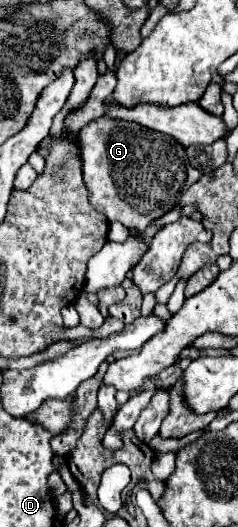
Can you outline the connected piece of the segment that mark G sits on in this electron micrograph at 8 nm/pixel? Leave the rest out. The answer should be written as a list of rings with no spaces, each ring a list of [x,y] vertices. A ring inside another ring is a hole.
[[[98,117],[96,121],[88,123],[86,127],[80,129],[80,151],[82,151],[82,163],[84,163],[84,181],[90,191],[90,203],[106,215],[108,221],[118,221],[126,227],[134,229],[144,229],[148,227],[154,219],[160,219],[166,215],[170,209],[176,207],[178,199],[186,193],[186,189],[200,179],[200,171],[188,165],[186,149],[172,139],[170,135],[152,131],[148,127],[142,127],[138,123],[130,121],[118,121],[110,117]]]

